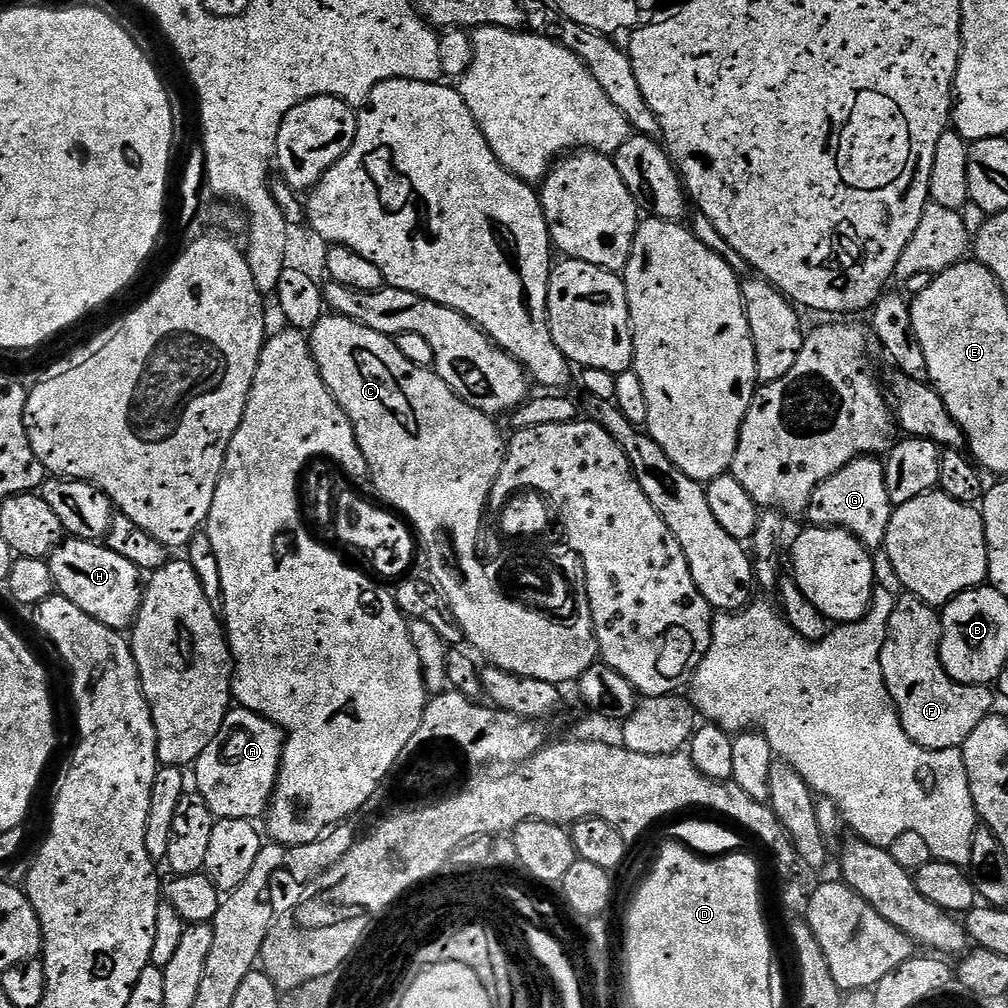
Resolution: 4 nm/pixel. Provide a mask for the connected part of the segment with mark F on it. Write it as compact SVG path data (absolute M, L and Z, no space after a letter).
M904 594L897 599L890 614L886 642L880 651L884 685L892 695L892 703L900 714L900 724L904 728L904 733L918 746L928 748L932 752L960 748L970 738L970 734L978 730L980 723L994 712L991 687L960 684L948 676L940 657L940 637L941 617L937 609L922 602L917 596Z

